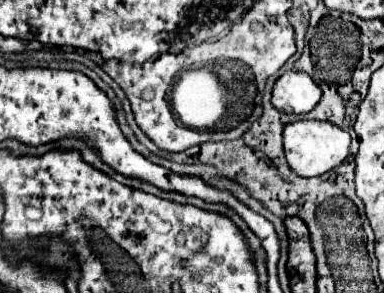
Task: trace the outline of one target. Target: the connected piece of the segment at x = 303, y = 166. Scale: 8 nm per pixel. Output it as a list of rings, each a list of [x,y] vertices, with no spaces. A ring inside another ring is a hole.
[[[295,121],[289,123],[283,131],[287,163],[301,177],[317,177],[335,169],[349,157],[349,145],[351,145],[349,133],[327,121]]]

